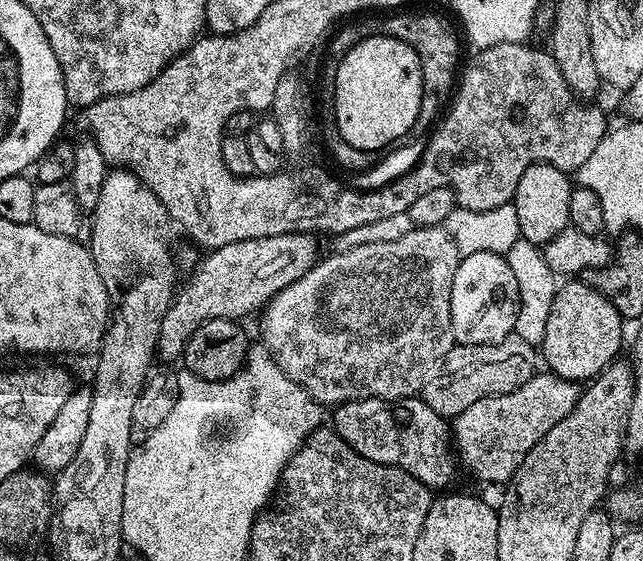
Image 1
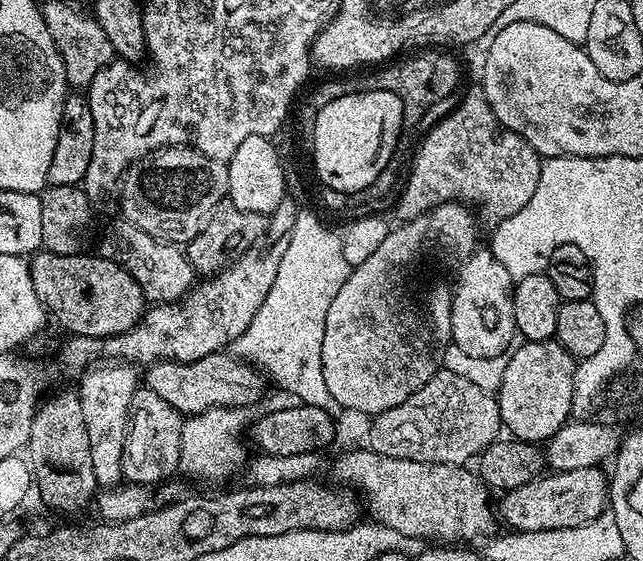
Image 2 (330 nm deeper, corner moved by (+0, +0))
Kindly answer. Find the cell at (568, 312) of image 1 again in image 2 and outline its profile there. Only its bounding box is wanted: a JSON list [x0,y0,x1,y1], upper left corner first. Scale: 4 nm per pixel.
[498,338,577,442]

